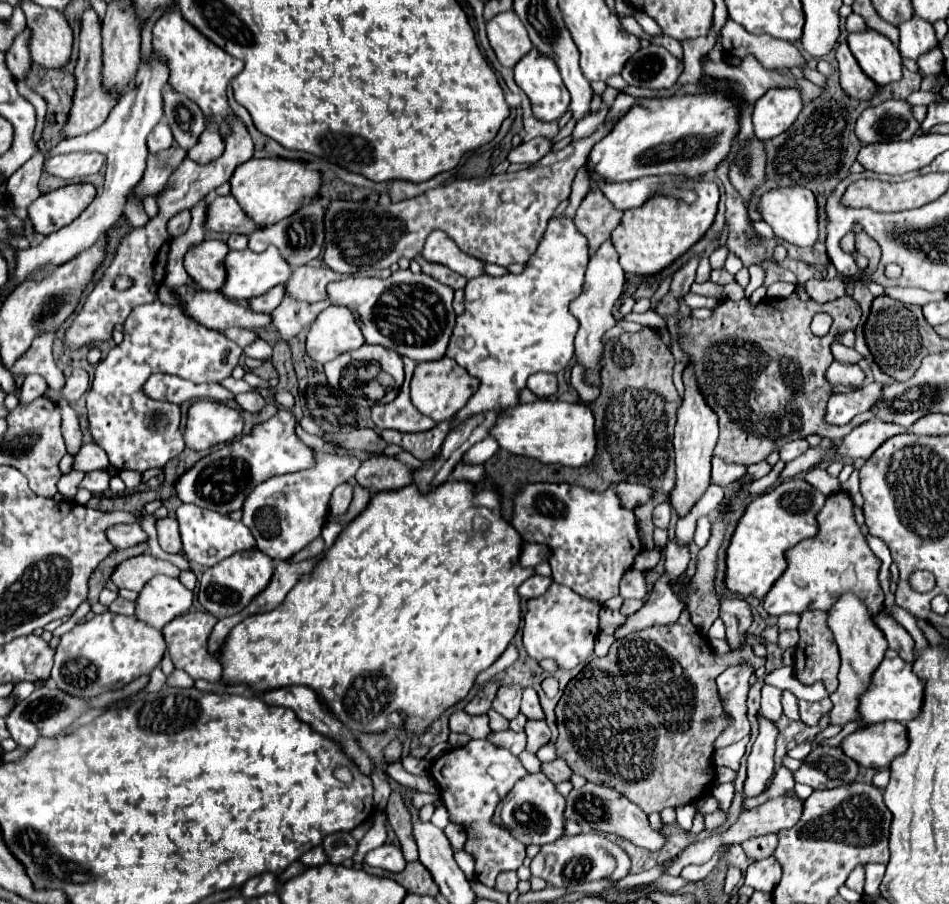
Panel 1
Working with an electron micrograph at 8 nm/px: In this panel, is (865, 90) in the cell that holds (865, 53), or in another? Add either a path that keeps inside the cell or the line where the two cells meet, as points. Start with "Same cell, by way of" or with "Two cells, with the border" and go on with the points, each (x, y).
Two cells, with the border (847, 43), (852, 55), (854, 55), (858, 65), (862, 68), (863, 74), (866, 74), (867, 78), (871, 79), (871, 82), (876, 82), (881, 88)

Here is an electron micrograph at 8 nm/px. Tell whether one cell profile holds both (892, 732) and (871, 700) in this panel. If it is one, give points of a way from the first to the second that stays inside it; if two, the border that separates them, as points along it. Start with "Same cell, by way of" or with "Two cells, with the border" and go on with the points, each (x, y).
Two cells, with the border (840, 746), (844, 737), (851, 735), (859, 728), (883, 723), (884, 721), (906, 724)

